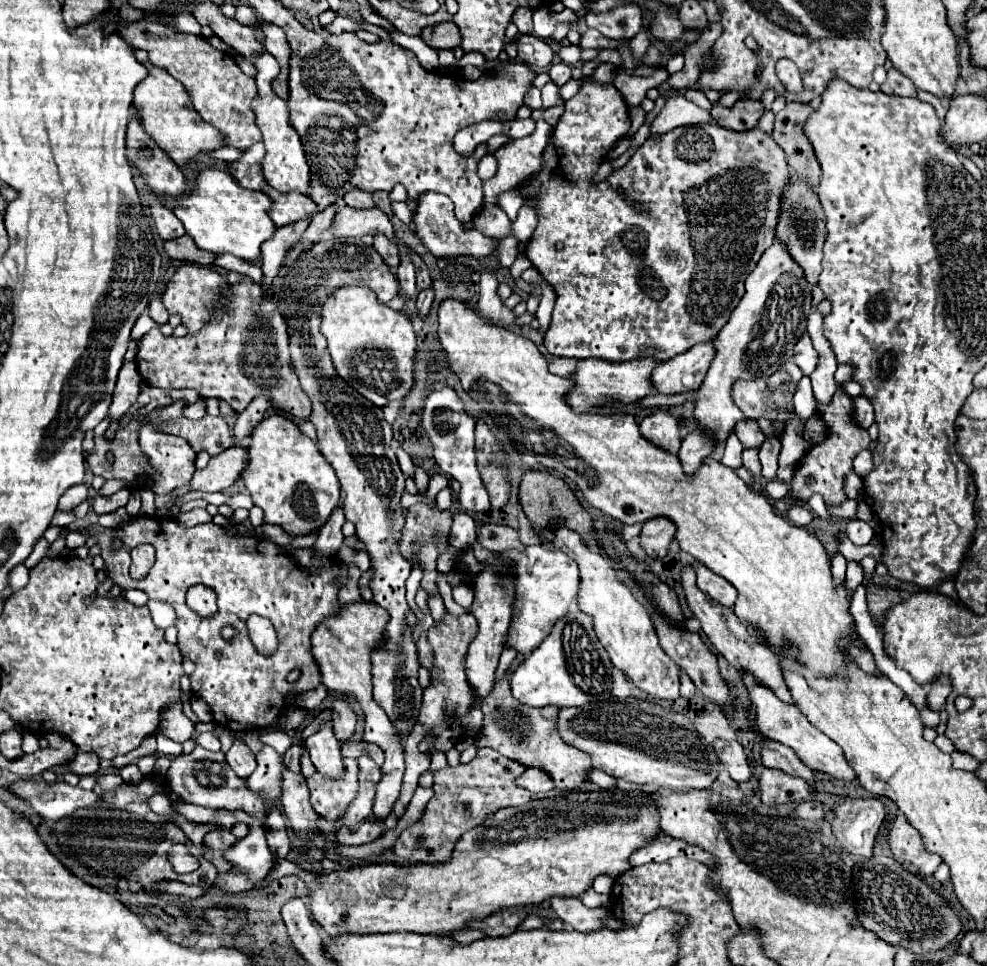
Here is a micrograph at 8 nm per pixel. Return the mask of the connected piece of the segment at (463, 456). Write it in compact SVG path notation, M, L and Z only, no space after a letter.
M445 386L439 390L431 390L431 394L425 398L425 406L421 410L421 424L433 444L433 456L439 464L439 468L445 474L451 474L461 484L461 508L464 511L481 512L491 506L487 486L479 474L477 458L475 458L475 420L465 410L465 402L459 398L459 394Z

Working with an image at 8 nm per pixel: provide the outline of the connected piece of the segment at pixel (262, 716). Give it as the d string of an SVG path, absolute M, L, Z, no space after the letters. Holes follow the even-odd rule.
M139 518L133 522L123 524L121 528L101 528L101 526L89 526L87 536L97 540L97 546L101 546L101 558L105 562L105 572L107 578L113 580L115 586L121 586L123 590L143 590L149 598L153 600L163 600L171 604L177 612L177 630L179 630L179 640L177 646L183 654L183 658L189 658L195 662L195 672L191 674L191 690L201 696L211 712L213 718L219 726L223 728L251 728L251 730L261 730L271 726L277 720L277 706L273 704L287 704L291 698L313 690L321 684L321 670L317 662L313 662L311 654L311 634L313 628L319 626L329 616L335 616L337 610L341 610L341 602L337 598L339 588L347 584L349 572L347 566L337 560L329 558L329 562L321 564L315 572L309 572L307 568L299 566L291 556L283 552L281 546L273 544L267 538L257 538L257 536L241 536L241 534L229 534L223 526L217 526L215 522L205 522L197 524L195 528L181 528L175 520L169 520L169 528L157 520L157 518ZM113 538L121 538L125 542L125 548L119 552L113 552L111 542ZM139 544L153 544L157 550L157 558L153 568L143 580L131 580L129 576L129 566L131 566L131 550L137 548ZM195 584L205 584L211 586L217 592L217 614L211 618L199 618L193 610L187 608L185 604L185 592L189 586ZM251 614L259 614L263 618L269 618L277 638L279 638L279 648L271 656L261 656L255 646L251 644L247 636L247 618ZM225 626L231 626L235 630L235 636L231 640L225 640L221 636L221 630ZM291 670L299 670L301 676L297 682L287 682L287 676Z

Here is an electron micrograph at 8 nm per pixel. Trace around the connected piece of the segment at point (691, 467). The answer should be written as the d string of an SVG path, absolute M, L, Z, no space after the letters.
M695 428L693 432L689 432L683 438L681 450L679 450L679 460L683 464L683 472L693 474L701 466L703 458L711 456L715 446L717 446L717 442L713 442L713 438L709 438L709 434L705 434L705 430Z

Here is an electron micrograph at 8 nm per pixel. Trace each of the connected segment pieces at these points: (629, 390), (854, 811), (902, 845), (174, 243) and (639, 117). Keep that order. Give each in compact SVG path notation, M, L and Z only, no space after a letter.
M587 358L579 360L577 370L573 374L575 388L569 392L567 402L577 410L585 412L591 406L601 406L607 400L617 400L617 402L639 402L653 390L651 382L651 372L657 368L659 362L653 362L653 358L637 358L633 362L605 362L601 358Z
M849 798L833 806L833 834L847 854L871 858L883 818L885 806L879 798Z
M897 814L893 822L889 832L889 846L897 862L915 866L923 876L933 876L933 872L941 864L939 854L925 850L921 834L917 834L917 830L909 824L905 814Z
M187 234L165 242L165 252L173 260L183 260L199 266L209 266L215 260L213 254L205 254L205 250L197 250L197 246L193 246L193 238L189 238Z
M637 106L637 108L629 108L629 114L631 114L631 132L629 134L635 134L641 128L641 124L645 122L645 110L641 106Z

